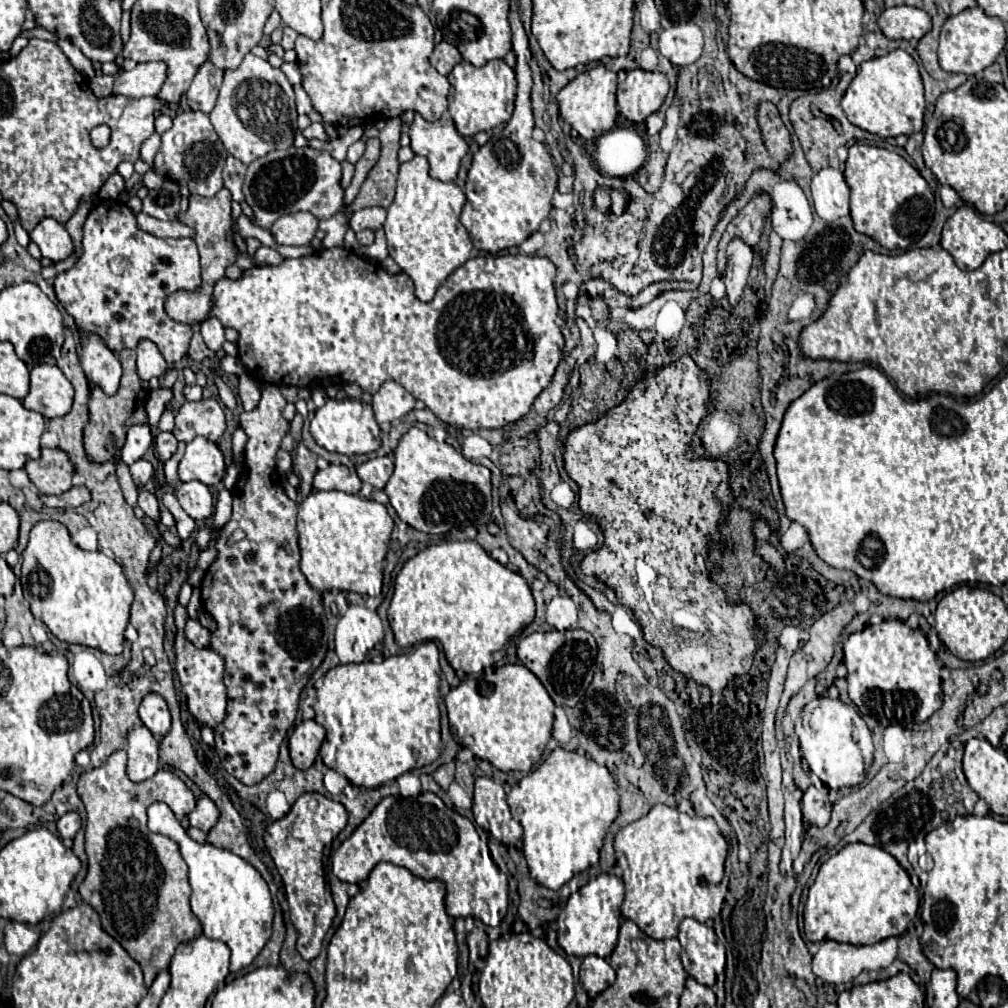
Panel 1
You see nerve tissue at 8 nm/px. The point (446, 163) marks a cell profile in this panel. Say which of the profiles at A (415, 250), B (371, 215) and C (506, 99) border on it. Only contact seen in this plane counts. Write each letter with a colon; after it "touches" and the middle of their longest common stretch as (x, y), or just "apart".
A: touches (428, 169)
B: apart
C: touches (457, 130)

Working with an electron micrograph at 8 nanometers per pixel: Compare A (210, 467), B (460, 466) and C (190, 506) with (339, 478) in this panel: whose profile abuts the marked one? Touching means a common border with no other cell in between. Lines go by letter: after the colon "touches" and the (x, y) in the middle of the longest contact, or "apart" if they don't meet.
A: apart
B: apart
C: apart

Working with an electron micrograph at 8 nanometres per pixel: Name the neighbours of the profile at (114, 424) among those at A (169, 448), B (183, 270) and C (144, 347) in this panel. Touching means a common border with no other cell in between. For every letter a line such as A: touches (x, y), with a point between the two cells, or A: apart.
A: apart
B: touches (124, 349)
C: touches (135, 368)

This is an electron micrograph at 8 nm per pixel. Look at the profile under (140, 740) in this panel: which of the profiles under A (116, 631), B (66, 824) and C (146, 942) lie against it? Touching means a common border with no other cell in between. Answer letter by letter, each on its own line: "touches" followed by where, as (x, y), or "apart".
A: apart
B: apart
C: touches (127, 772)

